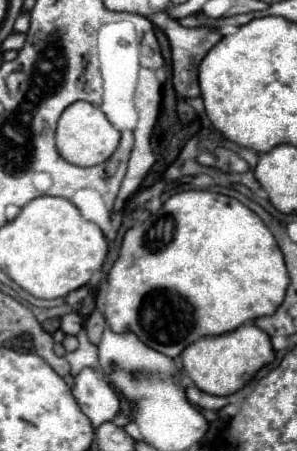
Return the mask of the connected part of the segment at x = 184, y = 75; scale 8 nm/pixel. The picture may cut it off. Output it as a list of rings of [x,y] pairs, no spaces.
[[[167,16],[165,34],[171,42],[173,86],[181,98],[199,96],[199,62],[221,40],[211,28],[183,28],[179,20]]]

